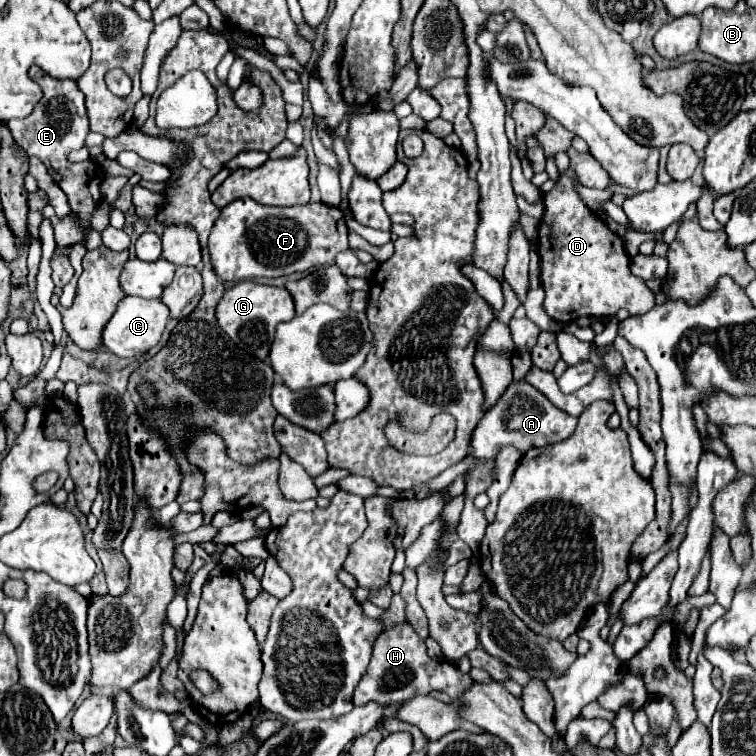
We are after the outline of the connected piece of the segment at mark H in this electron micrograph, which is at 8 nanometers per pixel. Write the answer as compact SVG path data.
M402 622L396 626L388 626L382 632L382 636L378 638L378 642L374 644L368 672L354 690L354 704L362 706L370 700L376 700L376 702L394 706L394 704L402 704L418 694L430 694L432 690L446 692L452 700L460 700L462 694L472 688L472 684L474 684L474 680L470 678L470 674L462 674L452 662L440 660L440 658L438 660L430 658L426 654L424 640L418 638L418 634L414 632L414 628L408 622Z

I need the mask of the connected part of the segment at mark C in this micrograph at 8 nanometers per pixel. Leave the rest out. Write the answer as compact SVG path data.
M126 296L118 304L110 322L106 324L106 328L102 332L102 342L110 352L114 352L122 358L144 354L160 342L160 336L166 328L168 318L170 318L170 310L162 300L146 300L146 298L138 298L138 296Z

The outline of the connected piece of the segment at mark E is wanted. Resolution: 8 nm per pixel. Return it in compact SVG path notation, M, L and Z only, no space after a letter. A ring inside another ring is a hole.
M38 66L30 68L30 78L42 88L44 98L34 106L32 114L22 120L10 120L8 128L12 132L12 138L16 144L28 154L42 160L52 180L60 186L60 190L66 194L70 204L70 216L76 218L78 226L84 234L92 230L92 212L96 210L96 204L102 200L100 184L104 180L104 172L96 162L70 162L68 154L74 150L80 150L86 142L86 136L90 132L88 128L88 114L84 106L84 94L78 90L74 80L56 80L44 74ZM90 170L90 176L88 176Z

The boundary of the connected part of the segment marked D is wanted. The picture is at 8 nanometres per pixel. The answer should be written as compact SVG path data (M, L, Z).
M562 178L562 180L552 188L552 192L544 192L544 194L542 194L542 200L544 200L544 216L542 216L540 228L538 228L538 254L540 254L540 266L542 266L542 270L540 270L540 280L542 280L542 288L544 288L544 292L546 292L544 308L546 308L546 312L548 312L548 316L550 316L552 320L566 324L566 322L574 320L576 316L593 316L598 318L613 317L621 308L628 310L631 316L638 316L645 314L648 310L652 310L652 308L656 306L656 296L654 296L654 292L644 286L644 280L634 278L634 276L630 274L630 268L628 268L628 254L626 254L626 248L624 248L622 238L616 236L614 232L610 232L610 228L606 226L606 222L604 222L602 218L598 218L598 216L580 200L580 196L576 194L576 190L574 190L570 178Z

